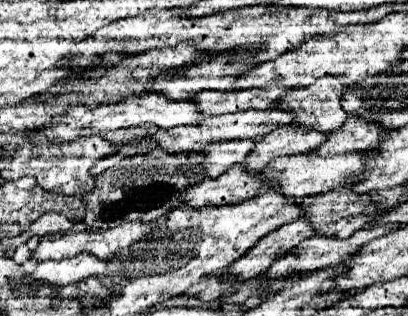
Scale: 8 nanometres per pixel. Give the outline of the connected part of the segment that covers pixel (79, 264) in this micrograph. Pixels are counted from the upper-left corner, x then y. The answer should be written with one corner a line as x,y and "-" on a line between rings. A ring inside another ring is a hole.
79,253
73,259
39,263
31,275
25,275
25,281
39,281
39,283
63,287
91,275
99,277
105,271
107,271
107,261
101,261
89,253

